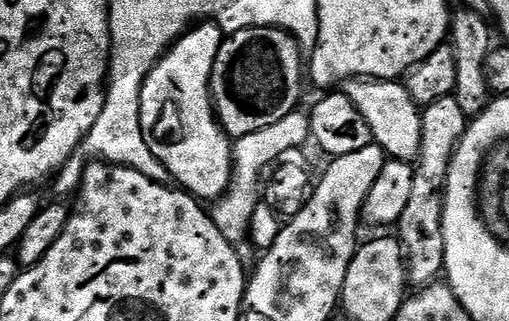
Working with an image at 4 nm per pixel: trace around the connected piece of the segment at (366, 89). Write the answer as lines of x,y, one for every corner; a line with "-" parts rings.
361,77
347,80
342,91
350,97
350,101
354,101
354,109
358,109
362,117
366,117
366,125
370,125
373,143
377,143
384,150
389,160
412,163
419,157
422,145
422,107
414,101
414,97
410,97
403,82

